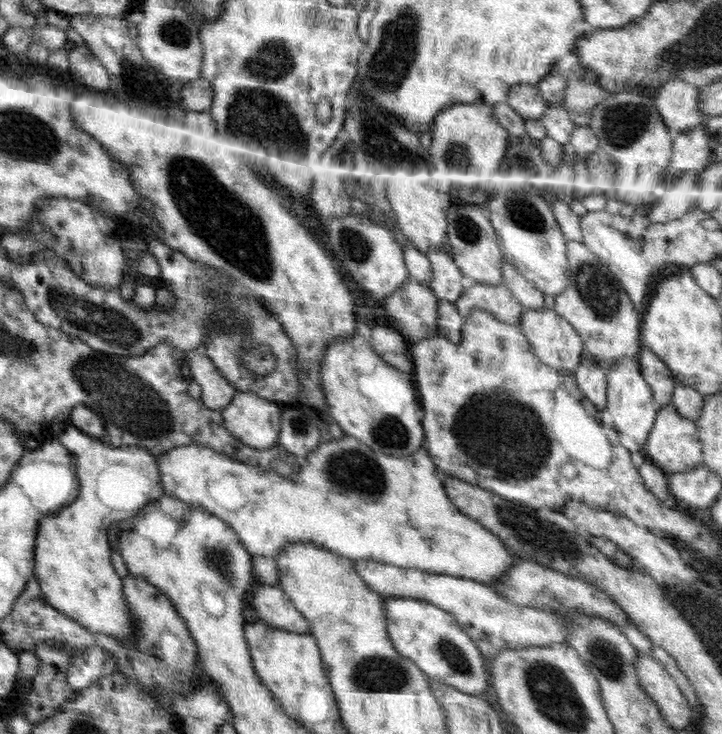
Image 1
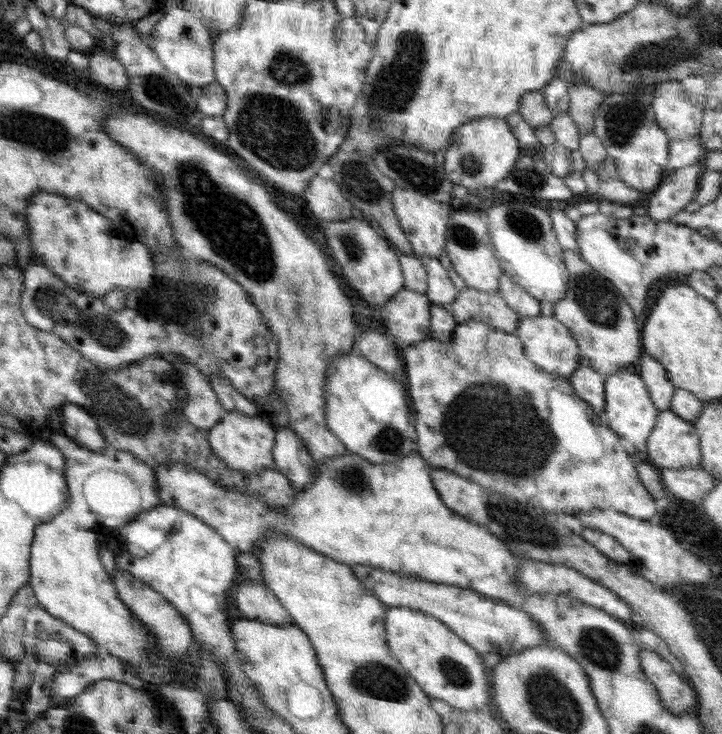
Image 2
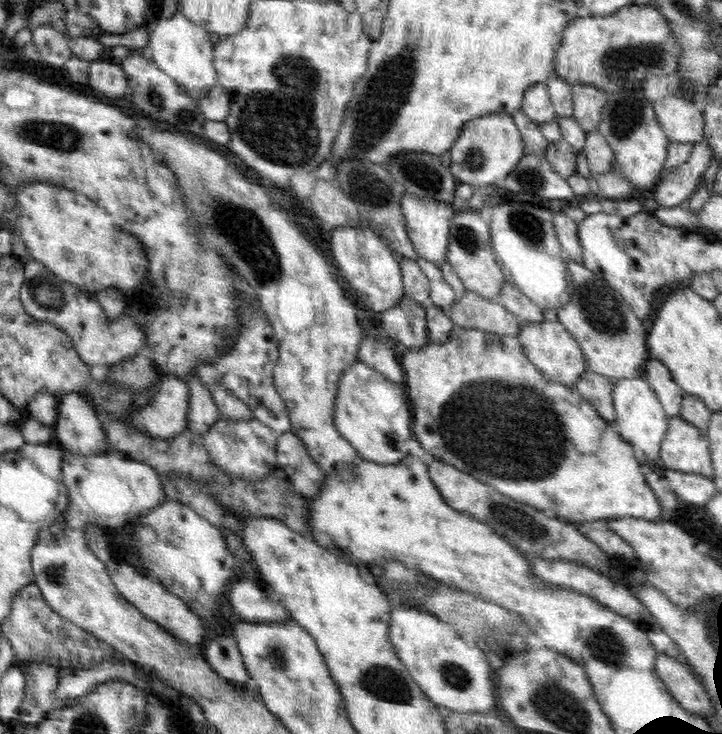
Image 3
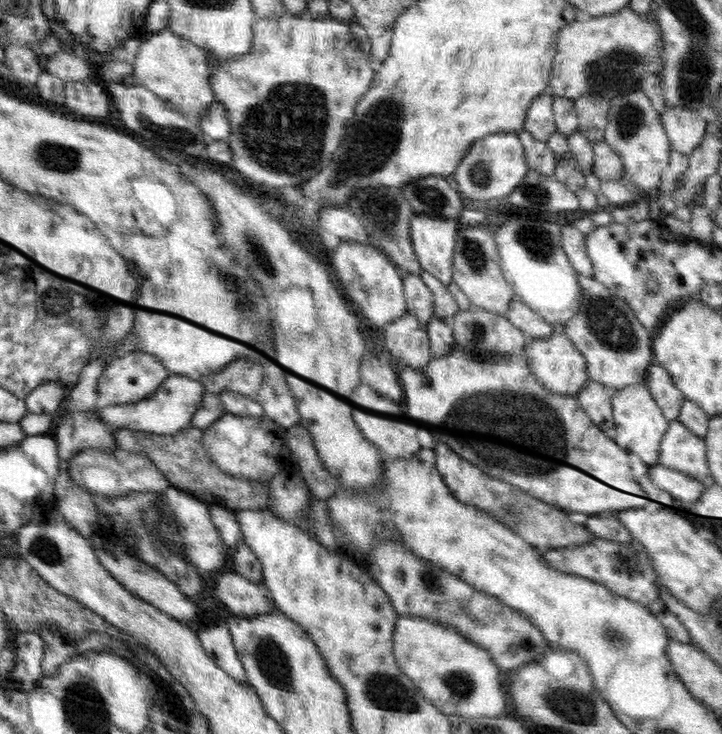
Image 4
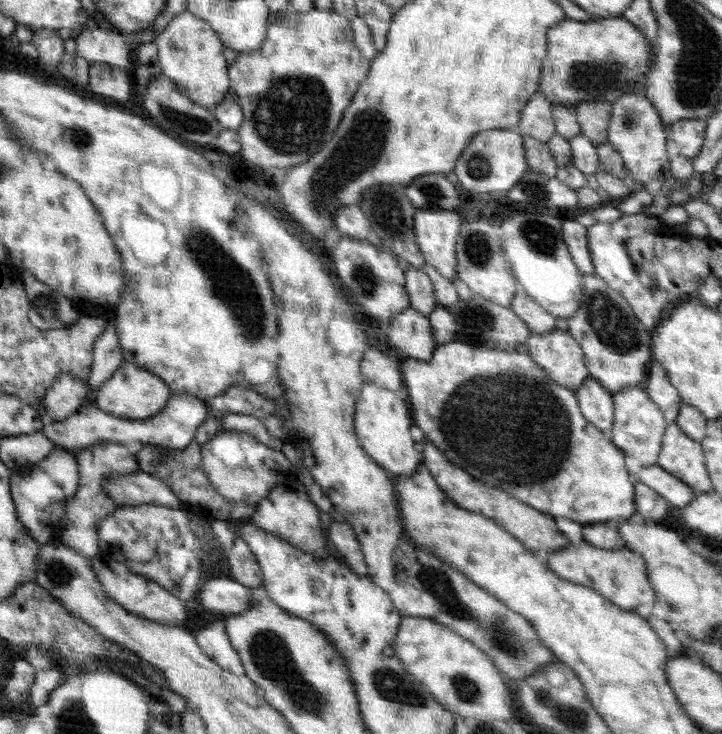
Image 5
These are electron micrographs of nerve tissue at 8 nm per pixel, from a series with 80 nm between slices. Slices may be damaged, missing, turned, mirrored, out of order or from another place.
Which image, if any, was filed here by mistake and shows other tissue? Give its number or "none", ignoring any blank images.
none

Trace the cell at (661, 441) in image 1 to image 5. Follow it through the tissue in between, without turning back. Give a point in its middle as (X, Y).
(680, 455)

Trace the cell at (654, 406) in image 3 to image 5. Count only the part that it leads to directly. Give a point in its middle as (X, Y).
(639, 425)

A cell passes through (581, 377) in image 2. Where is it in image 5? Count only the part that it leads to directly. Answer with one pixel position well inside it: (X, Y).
(596, 403)

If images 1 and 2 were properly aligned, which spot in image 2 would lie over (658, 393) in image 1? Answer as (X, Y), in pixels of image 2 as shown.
(655, 392)

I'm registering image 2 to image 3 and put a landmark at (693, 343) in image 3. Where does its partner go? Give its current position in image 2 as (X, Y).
(690, 343)

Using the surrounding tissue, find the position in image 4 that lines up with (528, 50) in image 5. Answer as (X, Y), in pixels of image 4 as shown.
(533, 52)

